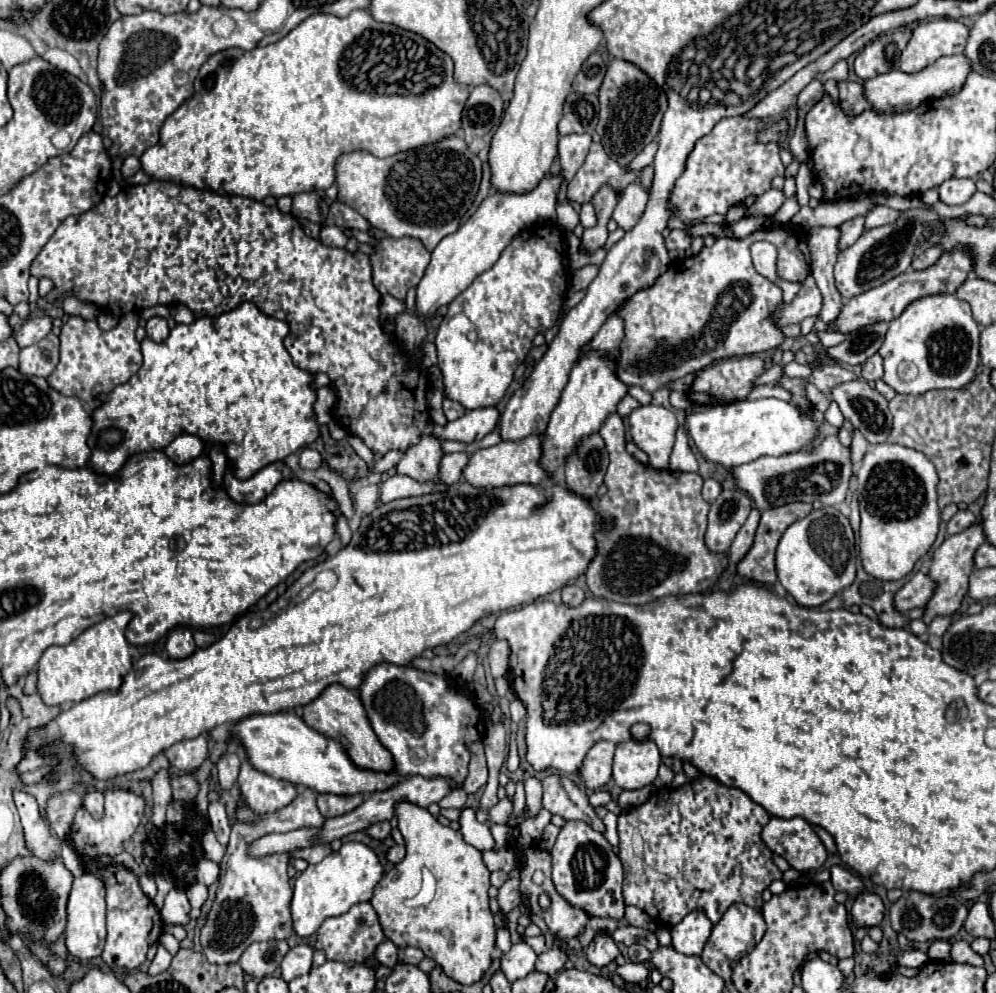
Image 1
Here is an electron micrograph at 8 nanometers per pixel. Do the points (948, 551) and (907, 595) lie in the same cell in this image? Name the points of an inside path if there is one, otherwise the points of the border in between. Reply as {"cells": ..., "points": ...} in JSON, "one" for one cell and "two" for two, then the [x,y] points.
{"cells":"two","points":[[924,608],[926,606],[926,603],[928,602],[928,599],[930,599],[930,597],[932,596],[935,587],[935,583],[928,577],[926,570]]}

